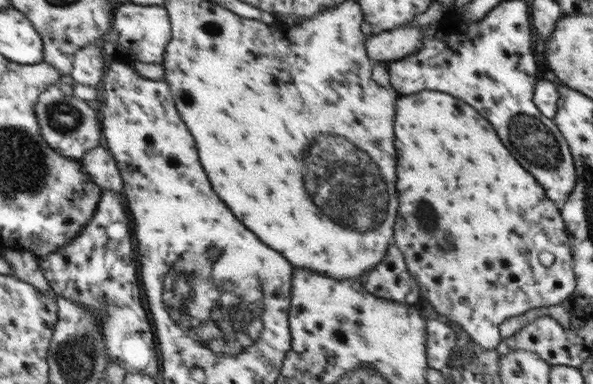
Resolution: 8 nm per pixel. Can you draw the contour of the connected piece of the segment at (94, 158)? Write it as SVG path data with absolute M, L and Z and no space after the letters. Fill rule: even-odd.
M106 143L100 144L80 160L83 162L84 171L102 186L104 192L124 192L125 179L121 167Z

